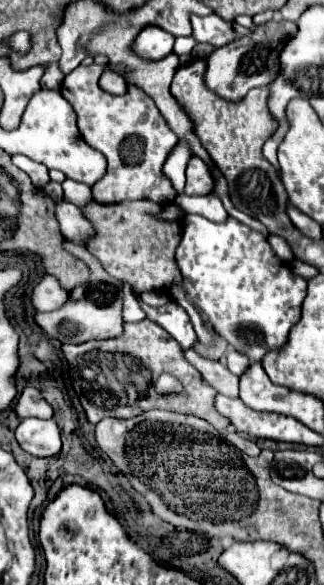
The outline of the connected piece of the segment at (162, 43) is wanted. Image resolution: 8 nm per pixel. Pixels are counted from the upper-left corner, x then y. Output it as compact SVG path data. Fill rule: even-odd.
M148 25L136 35L130 47L138 57L148 59L148 61L158 61L172 53L174 35L170 35L168 31L162 31L156 25Z

